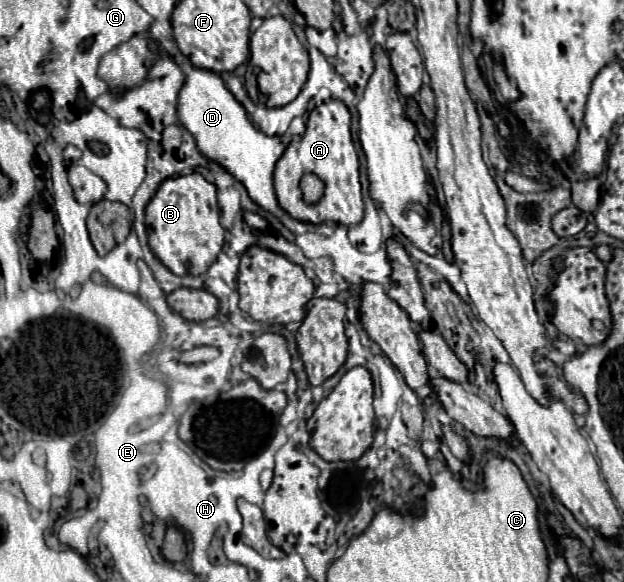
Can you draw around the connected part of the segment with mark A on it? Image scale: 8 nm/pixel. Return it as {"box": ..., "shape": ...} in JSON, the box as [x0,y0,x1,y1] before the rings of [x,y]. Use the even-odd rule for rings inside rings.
{"box":[275,100,363,226],"shape":[[[341,100],[317,106],[307,118],[307,130],[287,146],[287,152],[275,166],[275,194],[279,206],[301,222],[321,224],[327,220],[353,226],[363,218],[363,200],[359,184],[359,160],[351,140],[351,114]],[[313,172],[325,182],[325,196],[317,204],[305,204],[299,192],[301,174]]]}

